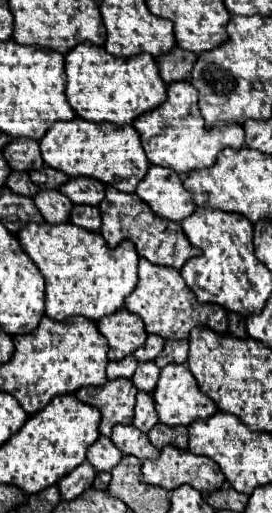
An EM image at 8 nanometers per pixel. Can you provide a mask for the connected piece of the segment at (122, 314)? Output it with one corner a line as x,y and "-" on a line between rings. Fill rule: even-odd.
120,309
116,311
116,315
108,315
100,319
98,329
108,339
110,361
118,361
134,353
138,347
144,345
148,337
144,329
144,321
138,315
132,315
128,309

